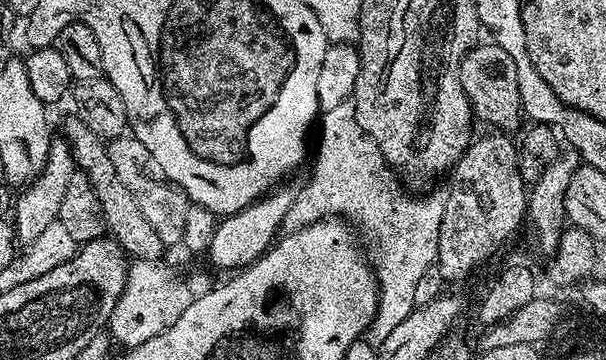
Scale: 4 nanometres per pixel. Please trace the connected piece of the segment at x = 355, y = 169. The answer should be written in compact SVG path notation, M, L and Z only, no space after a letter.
M349 99L346 103L336 105L331 111L326 111L322 114L318 121L318 129L320 125L320 142L315 142L314 153L316 149L316 158L312 161L312 174L308 177L308 182L304 186L299 186L294 203L290 203L290 211L286 211L286 219L283 223L283 228L288 231L295 231L297 229L305 229L308 225L312 225L316 221L322 221L325 217L338 217L348 222L349 225L355 227L361 234L362 232L368 236L368 241L372 244L372 257L370 253L370 261L374 266L376 274L376 284L380 290L380 301L376 304L376 314L372 320L371 325L366 330L366 337L369 342L379 343L386 339L386 335L390 335L390 331L394 331L394 327L398 327L398 323L402 323L406 319L406 315L410 315L412 310L416 308L414 303L414 290L416 290L420 276L433 268L437 264L436 256L438 255L438 235L442 227L442 215L446 211L447 192L443 188L436 189L433 193L428 193L424 198L412 197L408 198L404 194L404 189L399 185L397 174L384 161L382 151L374 143L374 139L370 139L370 135L366 135L366 131L362 131L362 127L358 127L358 119L356 118L356 102Z

